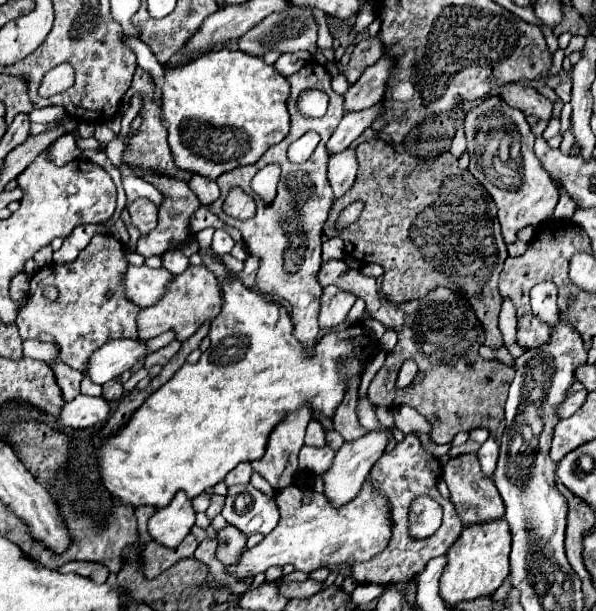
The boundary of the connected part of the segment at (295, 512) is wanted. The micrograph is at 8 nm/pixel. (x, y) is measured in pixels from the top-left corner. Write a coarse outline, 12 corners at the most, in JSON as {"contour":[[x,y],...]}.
{"contour":[[369,480],[343,508],[291,484],[277,528],[227,574],[365,562],[387,546],[389,504]]}

